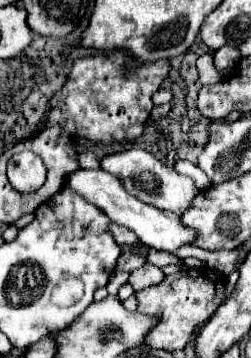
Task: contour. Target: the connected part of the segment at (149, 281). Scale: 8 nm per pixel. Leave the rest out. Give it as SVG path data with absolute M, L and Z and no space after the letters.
M146 261L144 267L140 267L140 269L136 269L136 271L130 273L128 283L132 285L134 291L140 291L140 289L146 289L146 287L150 287L150 285L160 283L162 279L164 279L164 273L162 273L158 267L154 267L152 263Z

